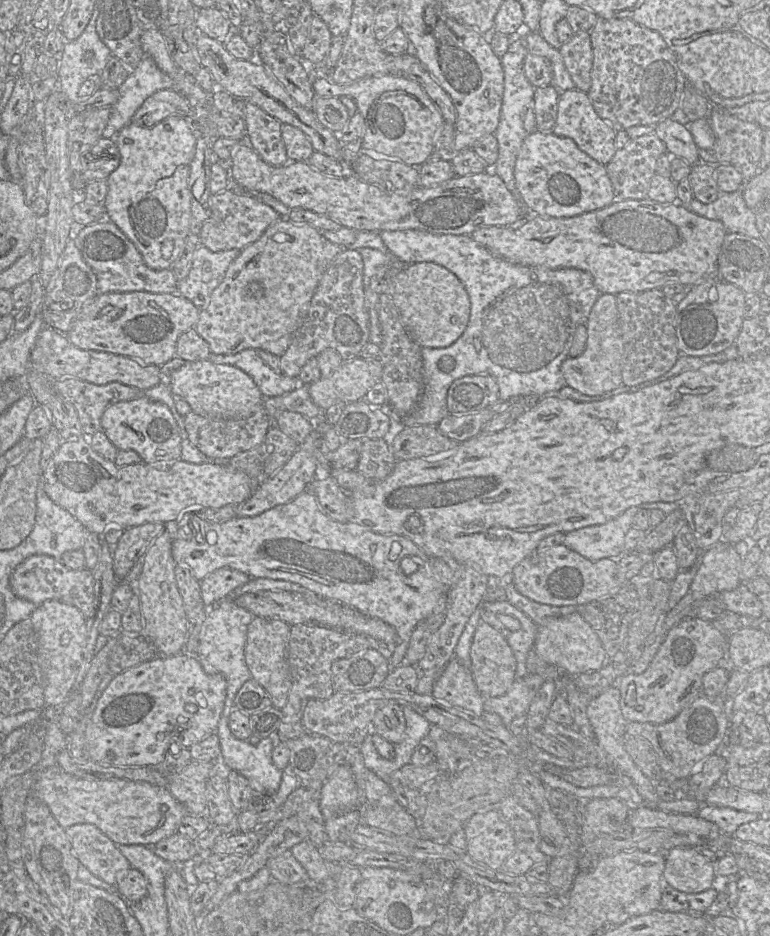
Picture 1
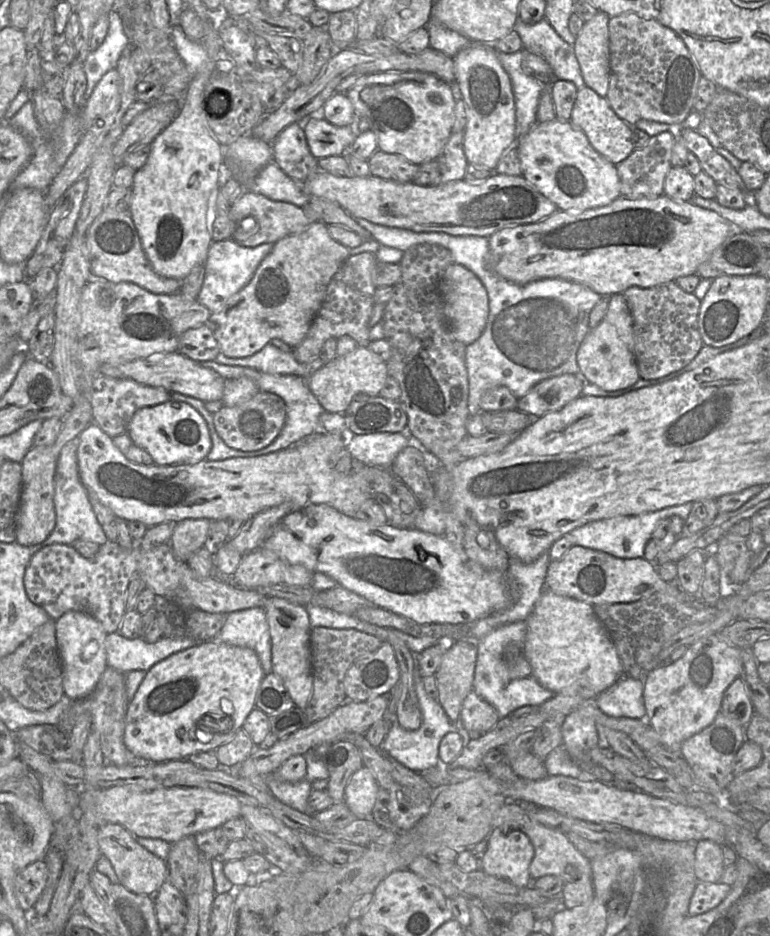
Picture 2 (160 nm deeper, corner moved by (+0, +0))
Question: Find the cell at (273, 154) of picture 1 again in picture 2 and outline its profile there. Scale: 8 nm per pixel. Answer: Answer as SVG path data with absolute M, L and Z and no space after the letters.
M297 122L284 128L272 141L273 162L287 175L304 182L318 167L318 159L310 152L303 125Z

